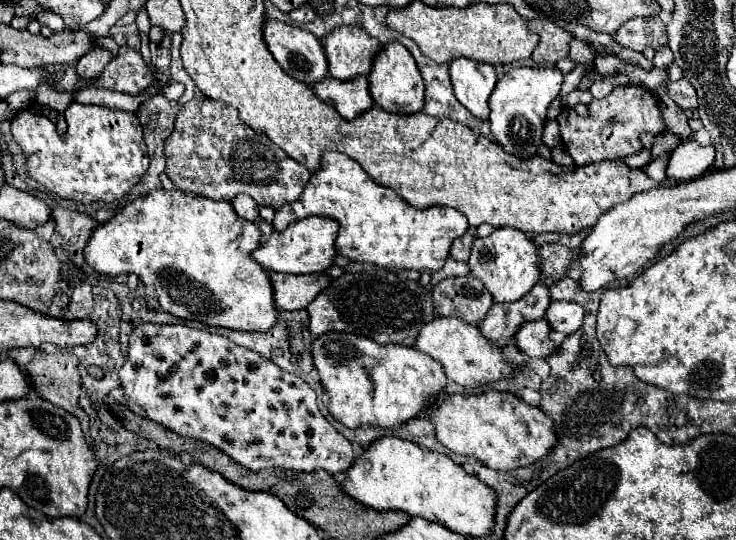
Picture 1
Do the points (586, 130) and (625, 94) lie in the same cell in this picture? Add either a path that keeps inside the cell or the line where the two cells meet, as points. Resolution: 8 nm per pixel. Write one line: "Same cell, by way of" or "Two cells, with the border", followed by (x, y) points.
Same cell, by way of (600, 115)

